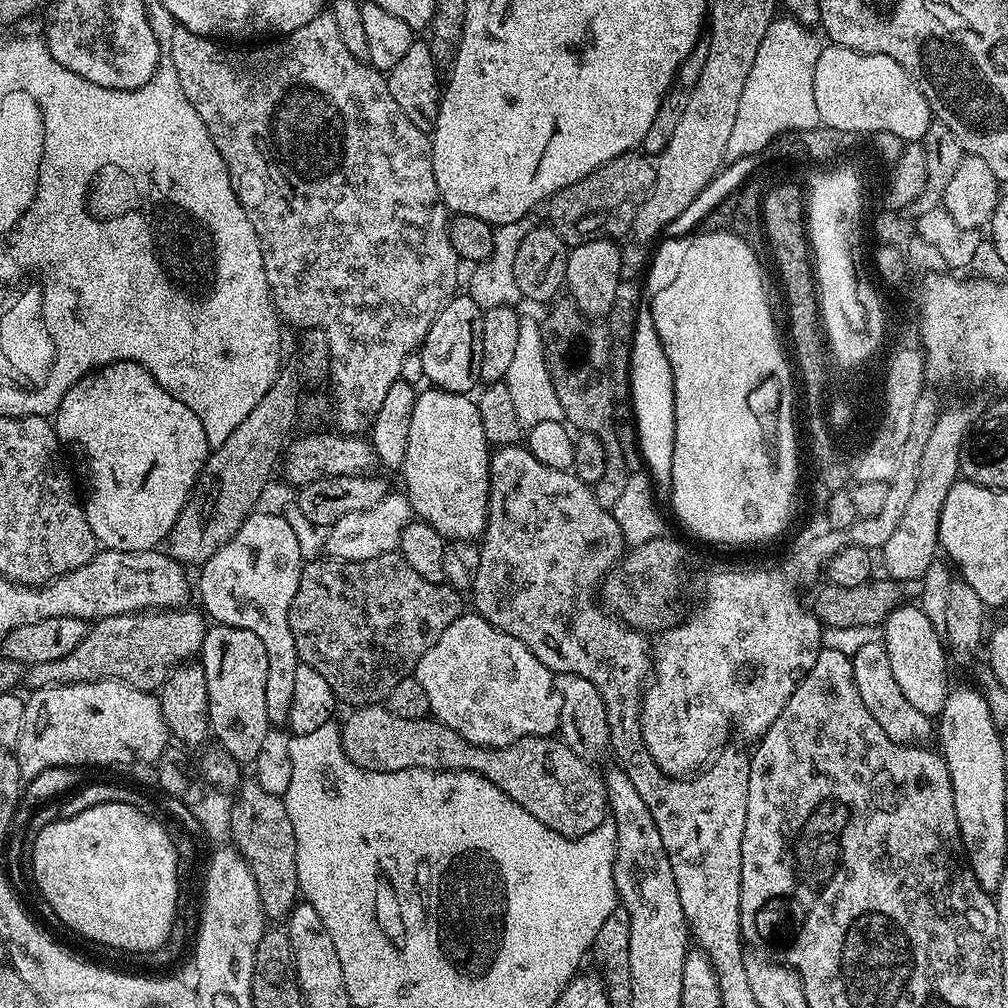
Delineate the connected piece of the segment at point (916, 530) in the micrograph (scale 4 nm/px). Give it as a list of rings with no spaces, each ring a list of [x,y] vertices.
[[[952,404],[941,411],[938,422],[934,422],[934,430],[930,430],[930,439],[923,447],[922,462],[918,464],[918,481],[914,486],[913,497],[906,506],[906,511],[902,514],[901,521],[896,524],[894,534],[887,539],[881,547],[882,562],[885,572],[891,579],[897,582],[903,582],[910,579],[923,579],[929,570],[932,559],[940,548],[940,515],[942,506],[946,502],[946,494],[958,482],[960,476],[960,449],[963,448],[965,440],[968,439],[974,421],[979,417],[982,411],[981,405],[976,404]]]

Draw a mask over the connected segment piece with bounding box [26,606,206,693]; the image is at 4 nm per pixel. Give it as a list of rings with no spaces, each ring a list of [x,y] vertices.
[[[181,606],[127,612],[95,621],[89,627],[86,638],[82,638],[70,654],[54,662],[31,665],[26,672],[26,684],[29,684],[29,689],[35,690],[52,688],[55,684],[84,684],[88,680],[121,680],[123,684],[155,693],[181,662],[199,657],[206,631],[205,617],[190,609]]]

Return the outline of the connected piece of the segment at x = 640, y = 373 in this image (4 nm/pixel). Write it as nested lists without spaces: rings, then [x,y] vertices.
[[[643,298],[637,301],[634,338],[631,344],[629,364],[629,391],[635,426],[638,430],[639,452],[643,456],[645,471],[652,479],[653,492],[657,501],[671,499],[673,484],[673,460],[676,449],[676,419],[674,418],[673,371],[665,348],[658,338],[654,326],[651,301]]]

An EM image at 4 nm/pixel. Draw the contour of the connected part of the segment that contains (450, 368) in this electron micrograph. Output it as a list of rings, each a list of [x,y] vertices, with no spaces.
[[[457,294],[434,318],[424,343],[418,349],[424,380],[443,392],[471,393],[481,383],[483,311],[468,294]]]

